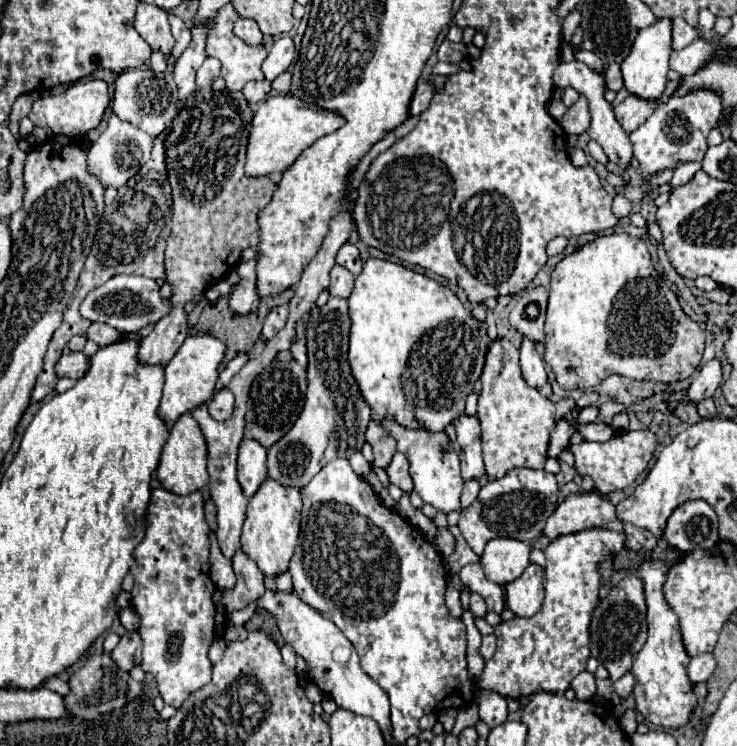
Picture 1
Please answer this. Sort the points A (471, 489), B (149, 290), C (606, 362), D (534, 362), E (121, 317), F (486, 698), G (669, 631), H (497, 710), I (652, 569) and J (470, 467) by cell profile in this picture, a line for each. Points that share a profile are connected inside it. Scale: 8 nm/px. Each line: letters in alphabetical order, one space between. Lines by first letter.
A
B E
C
D
F H
G I
J

